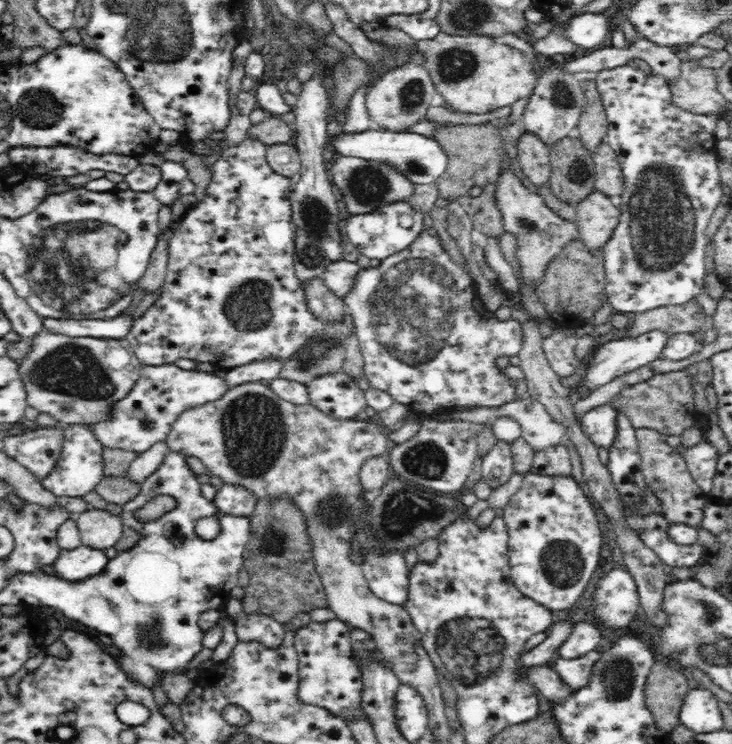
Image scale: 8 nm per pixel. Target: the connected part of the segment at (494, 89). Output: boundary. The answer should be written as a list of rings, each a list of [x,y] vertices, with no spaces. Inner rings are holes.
[[[440,32],[432,40],[420,40],[415,47],[423,54],[426,62],[423,66],[429,71],[434,87],[440,93],[450,111],[482,114],[498,107],[511,106],[519,98],[526,98],[533,93],[538,75],[534,72],[536,56],[528,56],[522,50],[510,48],[508,44],[496,42],[492,35],[453,36]]]

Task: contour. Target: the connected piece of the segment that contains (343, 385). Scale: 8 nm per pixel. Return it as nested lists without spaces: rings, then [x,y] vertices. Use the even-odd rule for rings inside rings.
[[[343,371],[324,375],[307,384],[309,403],[338,419],[356,419],[367,407],[365,392]]]

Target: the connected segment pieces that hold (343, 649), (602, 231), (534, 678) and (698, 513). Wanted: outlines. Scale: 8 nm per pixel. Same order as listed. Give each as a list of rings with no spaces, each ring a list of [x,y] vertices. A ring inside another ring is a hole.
[[[340,620],[314,622],[295,632],[295,649],[299,656],[299,687],[297,695],[305,705],[327,708],[351,723],[358,719],[369,720],[361,707],[363,691],[362,672],[353,659],[349,638],[350,626]]]
[[[600,191],[586,195],[578,204],[575,218],[579,240],[590,250],[600,250],[618,226],[620,209],[617,201]]]
[[[534,666],[534,668],[528,668],[526,674],[524,674],[526,682],[532,683],[538,695],[544,702],[562,702],[564,698],[568,698],[574,689],[564,684],[564,681],[560,679],[560,675],[554,672],[552,666]]]
[[[637,428],[640,456],[643,458],[649,488],[661,504],[661,515],[670,519],[670,524],[686,524],[700,527],[704,516],[707,500],[700,486],[692,479],[691,472],[684,457],[667,443],[667,435],[663,435],[651,428]]]

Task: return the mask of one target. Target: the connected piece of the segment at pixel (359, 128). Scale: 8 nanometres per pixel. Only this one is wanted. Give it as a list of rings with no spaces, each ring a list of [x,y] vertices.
[[[371,81],[364,87],[358,88],[351,96],[349,102],[347,117],[343,124],[343,132],[346,134],[359,134],[368,130],[378,129],[378,125],[374,125],[374,120],[370,117],[366,106],[366,91],[370,89],[378,81]]]

